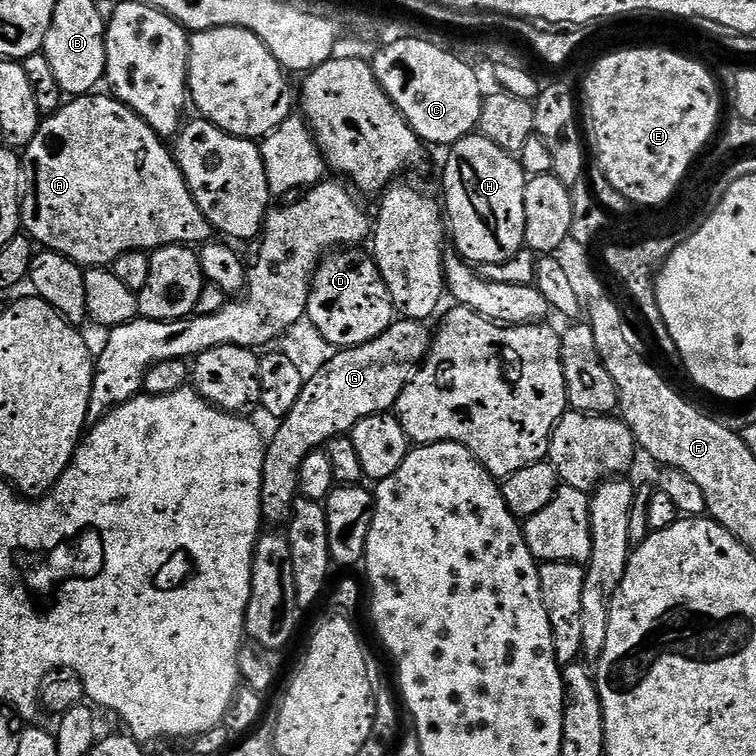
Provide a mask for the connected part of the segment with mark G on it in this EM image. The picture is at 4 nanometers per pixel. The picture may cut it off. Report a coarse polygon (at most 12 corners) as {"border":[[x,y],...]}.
{"border":[[397,318],[305,380],[264,450],[260,515],[284,526],[306,454],[396,407],[432,347]]}

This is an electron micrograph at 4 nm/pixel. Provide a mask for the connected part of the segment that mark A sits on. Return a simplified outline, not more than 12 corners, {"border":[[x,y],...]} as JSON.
{"border":[[111,94],[45,115],[20,218],[111,266],[214,229],[165,141]]}

